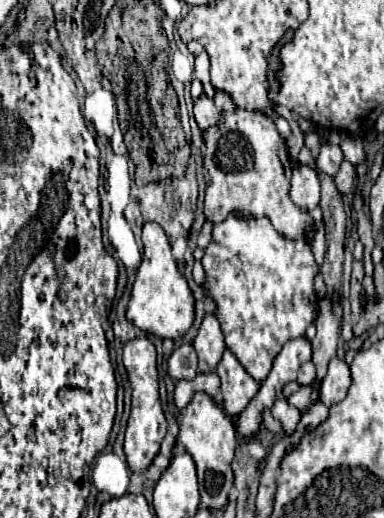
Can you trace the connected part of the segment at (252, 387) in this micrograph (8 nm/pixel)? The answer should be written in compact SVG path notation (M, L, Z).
M225 350L217 366L217 374L221 378L225 412L231 416L239 416L247 408L251 398L259 392L261 382L255 382L255 378L251 378L243 370L243 366L239 366L239 360L235 358L235 354L231 354L231 350Z

